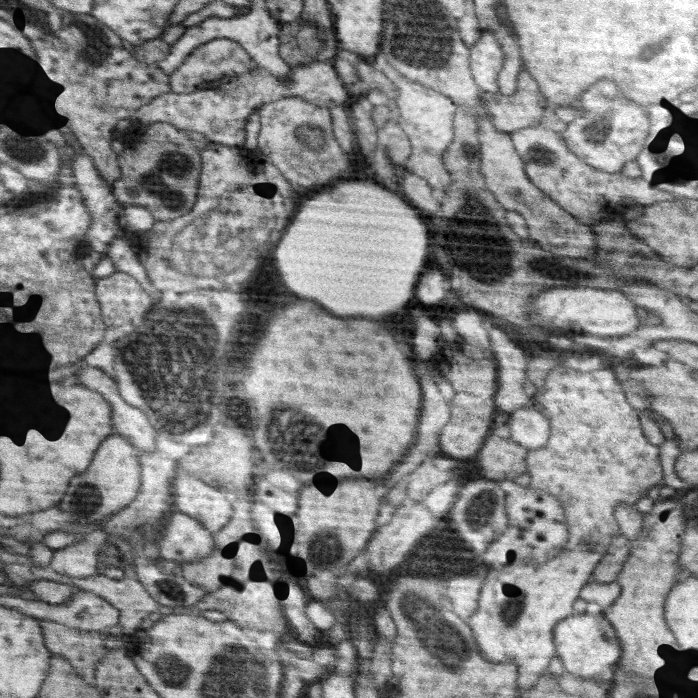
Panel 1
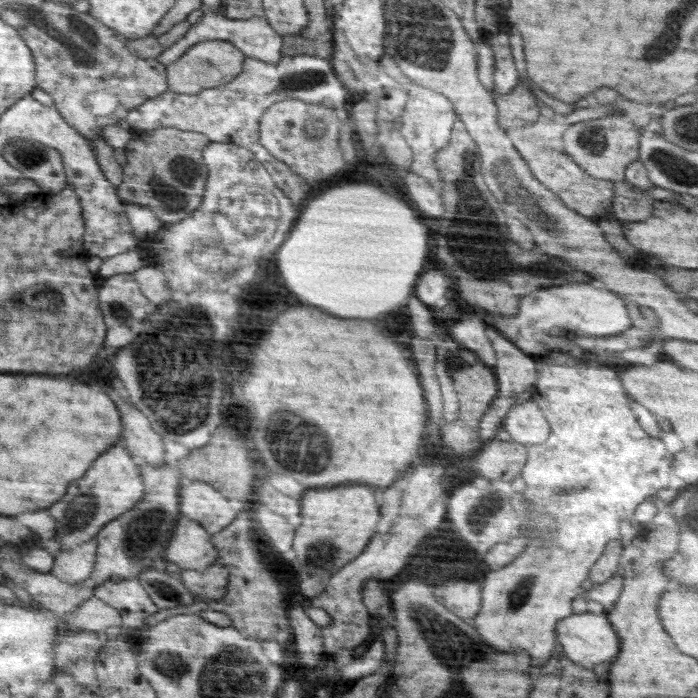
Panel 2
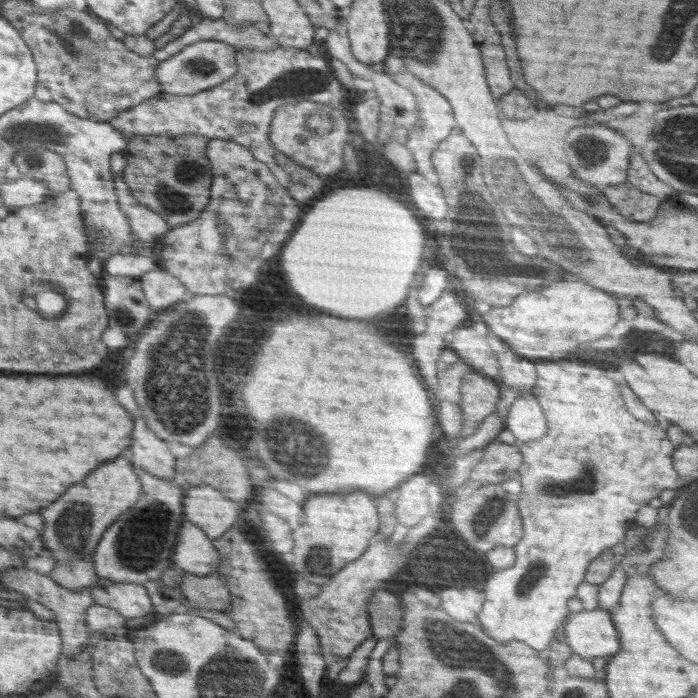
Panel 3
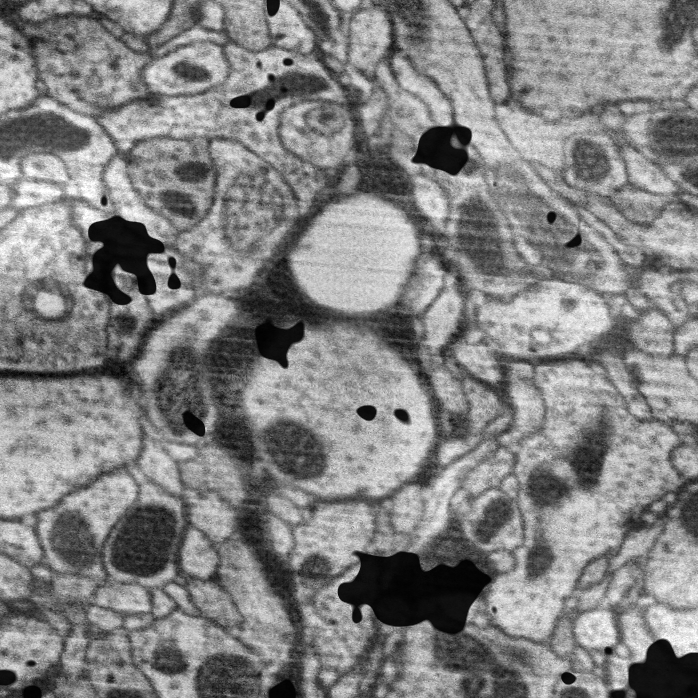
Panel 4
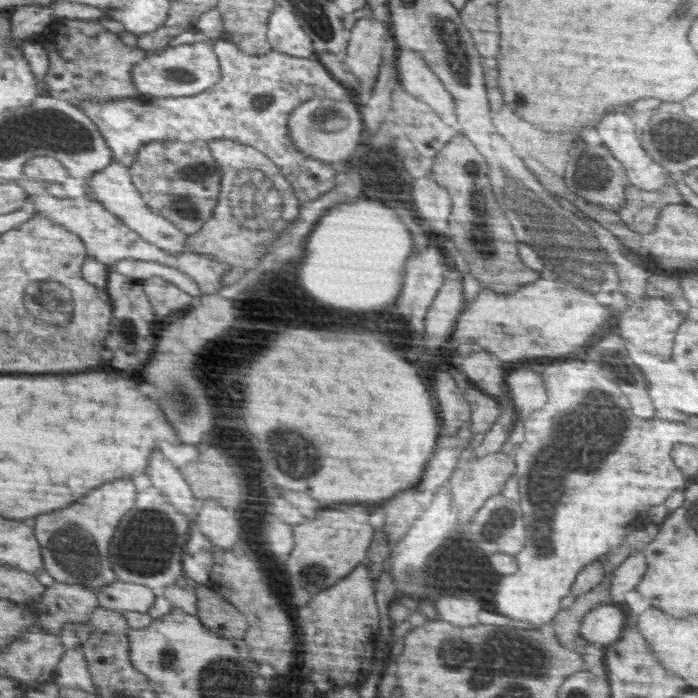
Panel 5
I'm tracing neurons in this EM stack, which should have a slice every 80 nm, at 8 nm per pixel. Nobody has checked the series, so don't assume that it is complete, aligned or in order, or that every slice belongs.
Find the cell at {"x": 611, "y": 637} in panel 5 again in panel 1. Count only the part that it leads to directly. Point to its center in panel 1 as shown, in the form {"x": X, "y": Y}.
{"x": 587, "y": 646}

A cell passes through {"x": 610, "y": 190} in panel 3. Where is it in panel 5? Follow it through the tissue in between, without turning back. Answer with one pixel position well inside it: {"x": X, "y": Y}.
{"x": 641, "y": 211}

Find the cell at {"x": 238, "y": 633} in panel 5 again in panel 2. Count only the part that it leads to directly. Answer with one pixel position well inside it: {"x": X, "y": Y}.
{"x": 209, "y": 586}

